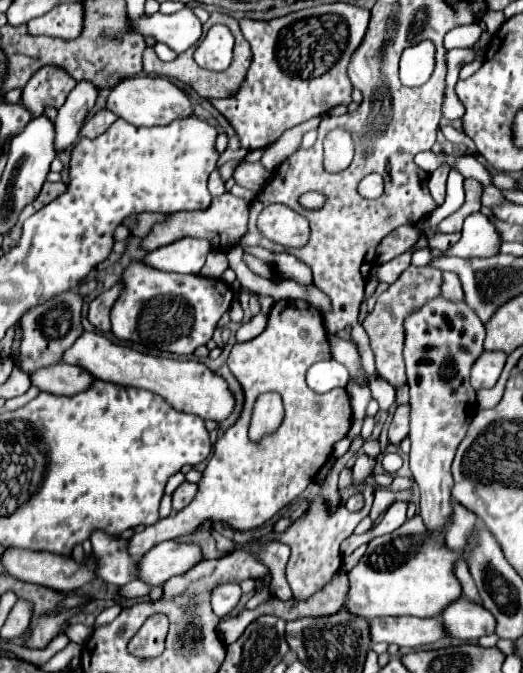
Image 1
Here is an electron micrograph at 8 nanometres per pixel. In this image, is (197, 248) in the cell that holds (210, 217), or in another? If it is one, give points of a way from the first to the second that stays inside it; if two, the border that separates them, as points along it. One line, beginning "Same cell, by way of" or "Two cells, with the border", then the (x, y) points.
Two cells, with the border (148, 253), (163, 246), (173, 244), (182, 238), (208, 240), (211, 243), (212, 251)

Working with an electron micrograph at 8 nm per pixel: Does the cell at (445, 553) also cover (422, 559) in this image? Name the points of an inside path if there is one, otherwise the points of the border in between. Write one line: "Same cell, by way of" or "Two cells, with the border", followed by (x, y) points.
Same cell, by way of (435, 567)

